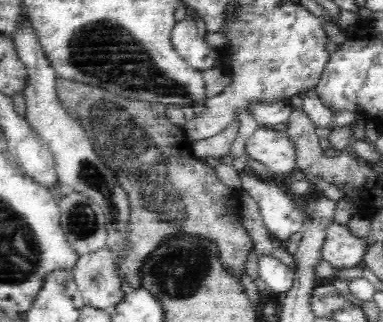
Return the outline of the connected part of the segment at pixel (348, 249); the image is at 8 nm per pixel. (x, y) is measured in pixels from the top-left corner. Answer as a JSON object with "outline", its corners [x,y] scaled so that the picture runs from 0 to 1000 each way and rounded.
{"outline":[[[872,677],[846,717],[838,804],[880,835],[911,835],[945,823],[945,795],[956,767],[950,739],[924,733],[906,693],[880,696]]]}

